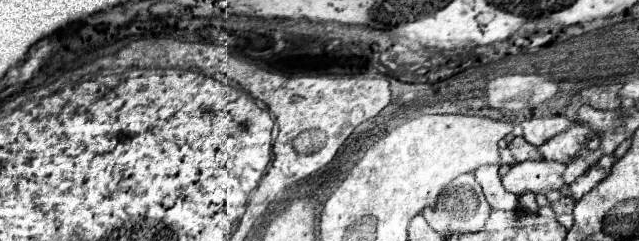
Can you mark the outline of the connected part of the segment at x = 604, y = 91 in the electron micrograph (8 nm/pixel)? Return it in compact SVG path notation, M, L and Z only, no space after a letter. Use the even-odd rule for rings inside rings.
M601 85L601 87L589 87L583 89L581 93L577 93L569 107L567 107L567 117L571 121L577 121L577 109L581 105L589 105L593 109L601 109L601 111L617 111L621 107L621 99L617 95L621 85Z

